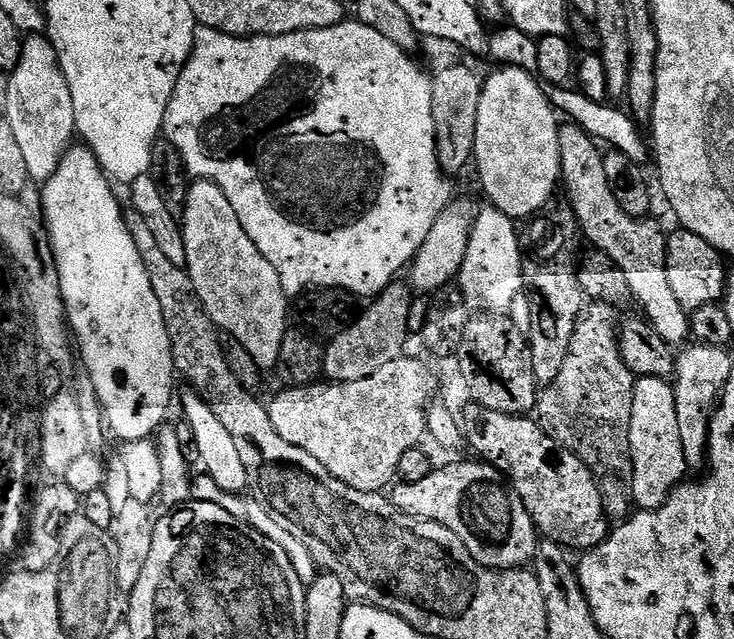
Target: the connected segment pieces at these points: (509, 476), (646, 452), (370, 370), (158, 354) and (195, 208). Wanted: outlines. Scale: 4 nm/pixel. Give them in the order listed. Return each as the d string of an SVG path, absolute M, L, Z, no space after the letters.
M469 403L469 408L465 410L464 416L462 412L462 427L466 437L467 447L472 447L477 457L485 464L493 464L498 471L505 476L507 483L510 485L513 492L518 494L518 498L522 498L522 502L526 506L526 510L530 514L532 521L536 523L536 530L541 537L546 540L552 540L554 543L563 546L565 549L573 550L572 548L580 548L579 550L587 550L589 548L596 548L604 539L608 537L610 531L610 517L607 510L604 508L604 499L600 493L600 487L596 481L592 471L582 463L582 461L574 455L570 450L566 450L561 444L557 444L554 438L549 436L541 430L539 423L535 419L529 418L527 415L512 415L510 413L499 413L497 410L490 410L482 407L477 403Z
M642 376L634 390L634 410L630 418L630 450L634 462L632 499L637 509L649 512L668 502L668 493L689 475L682 452L682 434L678 432L676 389L667 379Z
M393 282L371 301L368 309L361 311L342 334L331 337L324 348L323 375L331 383L355 382L367 378L388 362L401 356L410 335L407 319L414 299L414 292L407 283Z
M87 146L69 147L60 159L60 165L54 176L43 181L44 188L44 212L42 208L42 219L48 229L48 240L52 243L52 253L56 259L56 269L60 279L60 289L64 299L64 311L66 319L70 325L71 335L75 343L80 348L80 356L84 359L84 364L88 367L87 375L93 384L96 385L96 394L100 397L102 415L106 421L106 428L109 433L120 439L120 442L130 440L146 440L155 437L159 433L164 420L168 416L168 407L172 404L172 376L174 380L174 369L172 367L172 343L166 330L166 322L162 318L162 306L158 302L158 297L154 294L154 286L150 286L150 274L146 274L146 266L138 254L138 246L134 246L134 238L128 233L128 228L124 225L124 212L120 204L116 201L116 196L112 193L114 189L113 181L108 179L108 175L102 170L98 158Z
M209 180L189 183L182 227L188 277L208 316L220 332L229 332L250 350L250 358L261 370L275 369L282 338L290 331L290 300L284 295L274 266L262 258L258 246L250 242L250 234L242 230L230 198Z

